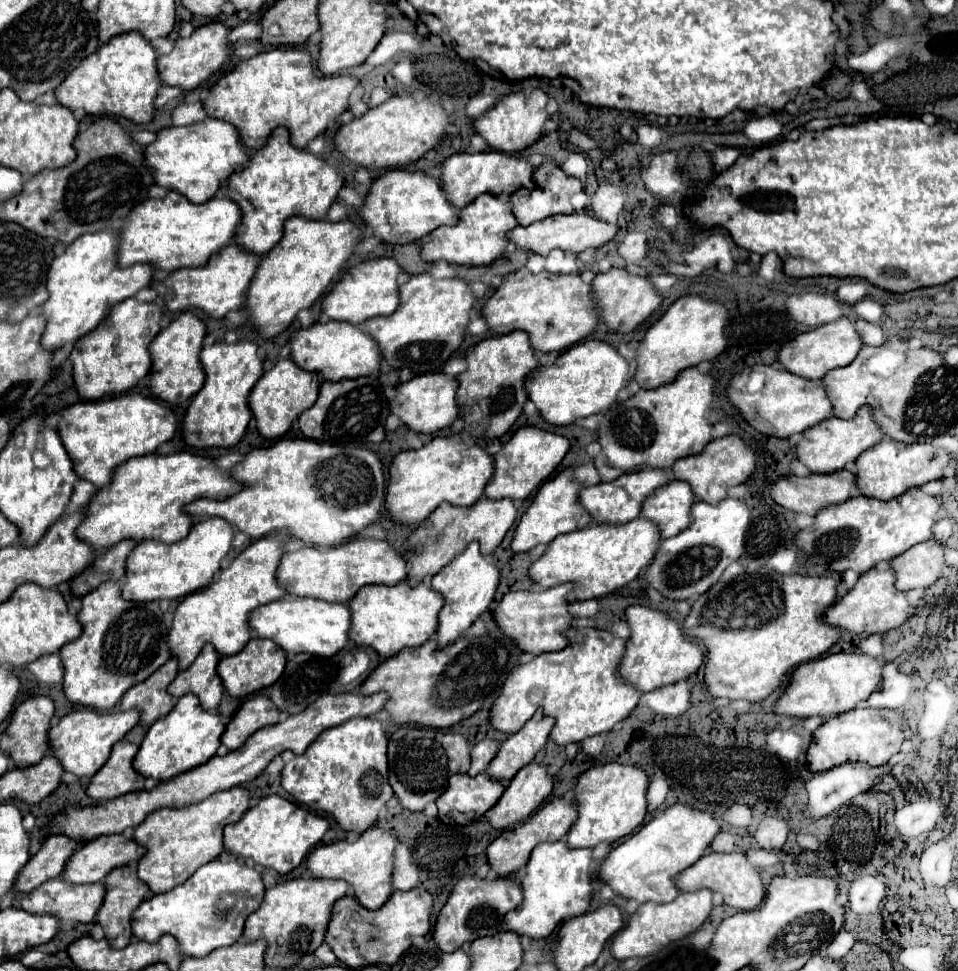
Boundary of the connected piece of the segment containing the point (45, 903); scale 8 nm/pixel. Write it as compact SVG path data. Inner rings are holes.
M62 876L52 878L48 882L44 882L42 886L38 886L34 892L30 892L24 900L22 900L22 908L26 912L32 914L54 914L60 916L60 920L78 920L78 922L92 922L94 916L98 914L102 902L104 902L104 894L106 888L102 882L94 882L94 884L70 884L66 882Z

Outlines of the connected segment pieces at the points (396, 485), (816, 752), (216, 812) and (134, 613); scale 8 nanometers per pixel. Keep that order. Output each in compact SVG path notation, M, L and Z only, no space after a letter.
M436 436L420 450L400 452L390 466L390 484L386 506L396 522L418 524L434 512L442 502L454 506L470 506L484 494L494 474L494 458L480 446L466 446L462 440Z
M856 708L836 718L830 718L824 726L814 732L814 740L808 748L808 768L814 772L830 770L844 762L866 762L872 766L886 764L894 754L900 752L904 744L904 718L896 710L874 710Z
M234 786L224 792L216 792L202 802L194 802L182 808L162 808L146 816L136 828L134 840L146 846L146 856L138 862L138 876L150 886L154 894L168 892L174 886L188 880L200 866L212 862L224 850L222 830L226 824L234 824L248 810L250 790Z
M114 580L102 582L82 596L78 622L84 628L82 636L64 644L60 650L64 664L64 694L74 704L90 706L94 710L112 710L128 688L144 682L172 656L160 604L156 600L124 600L122 586Z

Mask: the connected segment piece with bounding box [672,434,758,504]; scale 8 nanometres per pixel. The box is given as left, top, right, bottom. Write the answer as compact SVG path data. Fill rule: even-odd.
M730 434L724 438L712 440L700 454L676 460L672 470L678 480L684 480L692 486L696 498L708 504L718 504L728 496L728 488L738 486L752 476L752 472L756 470L756 458L758 458L758 452L754 444L750 444L748 440L742 440L736 434Z

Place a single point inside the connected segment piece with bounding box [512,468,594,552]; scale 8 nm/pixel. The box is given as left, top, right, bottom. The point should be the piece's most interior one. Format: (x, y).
(555, 510)

